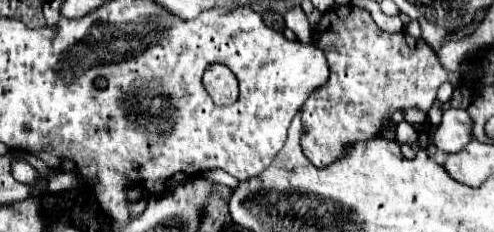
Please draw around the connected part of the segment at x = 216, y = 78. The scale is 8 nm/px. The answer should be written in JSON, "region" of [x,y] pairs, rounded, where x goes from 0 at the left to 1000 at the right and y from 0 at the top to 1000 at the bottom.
{"region":[[[429,276],[413,310],[413,371],[437,448],[470,448],[482,422],[482,353],[449,276]]]}

